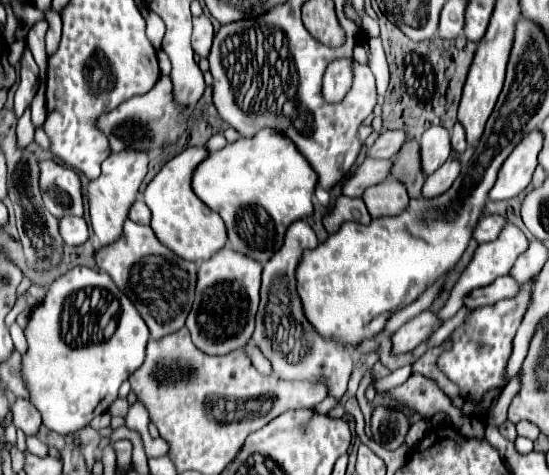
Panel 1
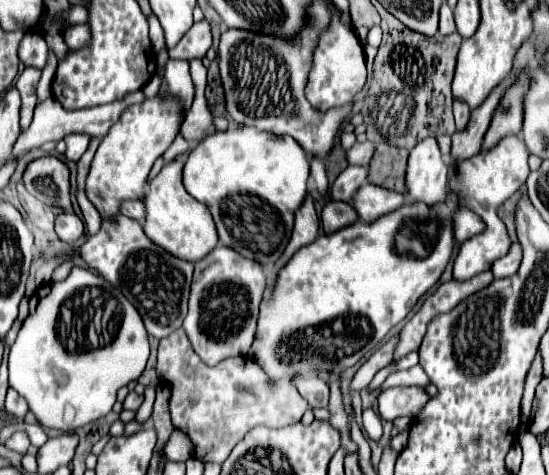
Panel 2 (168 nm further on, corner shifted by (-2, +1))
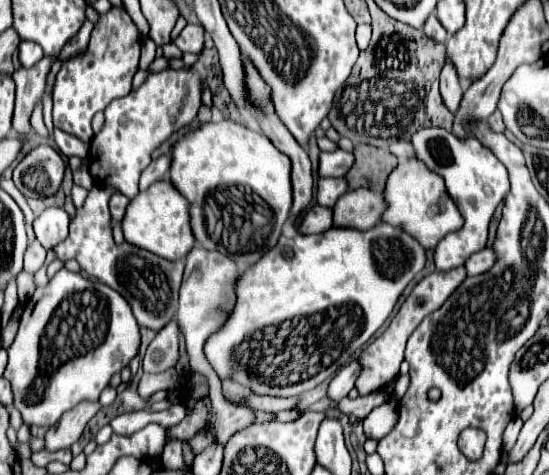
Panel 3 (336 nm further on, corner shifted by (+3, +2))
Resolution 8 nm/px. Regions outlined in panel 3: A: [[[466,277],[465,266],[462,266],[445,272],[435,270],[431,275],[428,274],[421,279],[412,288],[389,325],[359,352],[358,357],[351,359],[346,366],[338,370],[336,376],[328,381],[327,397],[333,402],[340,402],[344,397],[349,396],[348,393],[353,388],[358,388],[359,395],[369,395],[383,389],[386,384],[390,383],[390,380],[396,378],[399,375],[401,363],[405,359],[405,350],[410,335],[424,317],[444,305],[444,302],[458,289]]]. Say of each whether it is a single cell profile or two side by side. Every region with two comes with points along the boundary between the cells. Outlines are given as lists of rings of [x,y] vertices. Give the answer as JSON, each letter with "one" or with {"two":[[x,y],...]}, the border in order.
{"A":{"two":[[358,357],[362,367],[355,380],[355,387]]}}

